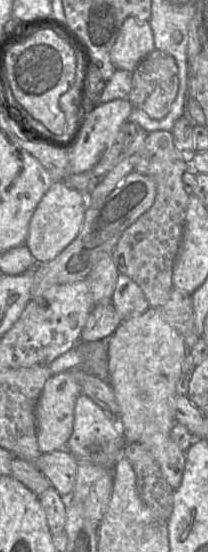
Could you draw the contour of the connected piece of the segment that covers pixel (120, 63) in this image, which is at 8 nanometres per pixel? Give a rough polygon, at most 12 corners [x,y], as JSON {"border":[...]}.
{"border":[[127,17],[111,49],[132,71],[155,50],[150,21]]}

